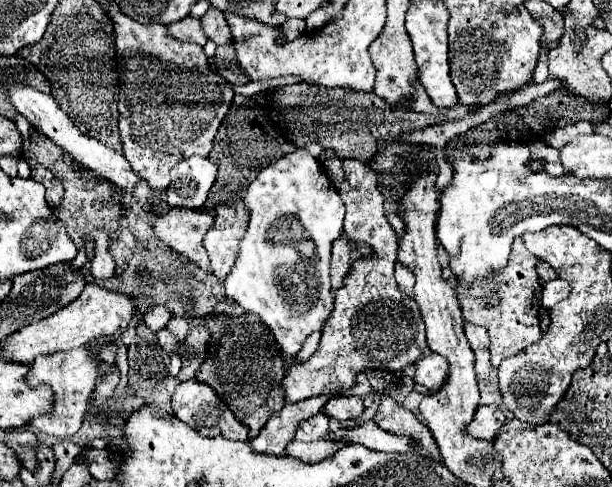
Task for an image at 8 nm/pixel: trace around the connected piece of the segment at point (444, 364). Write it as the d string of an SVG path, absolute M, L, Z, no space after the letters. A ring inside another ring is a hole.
M436 353L422 357L414 363L416 373L414 373L414 383L428 387L430 391L436 391L438 387L442 387L442 383L446 381L448 375L448 361Z

